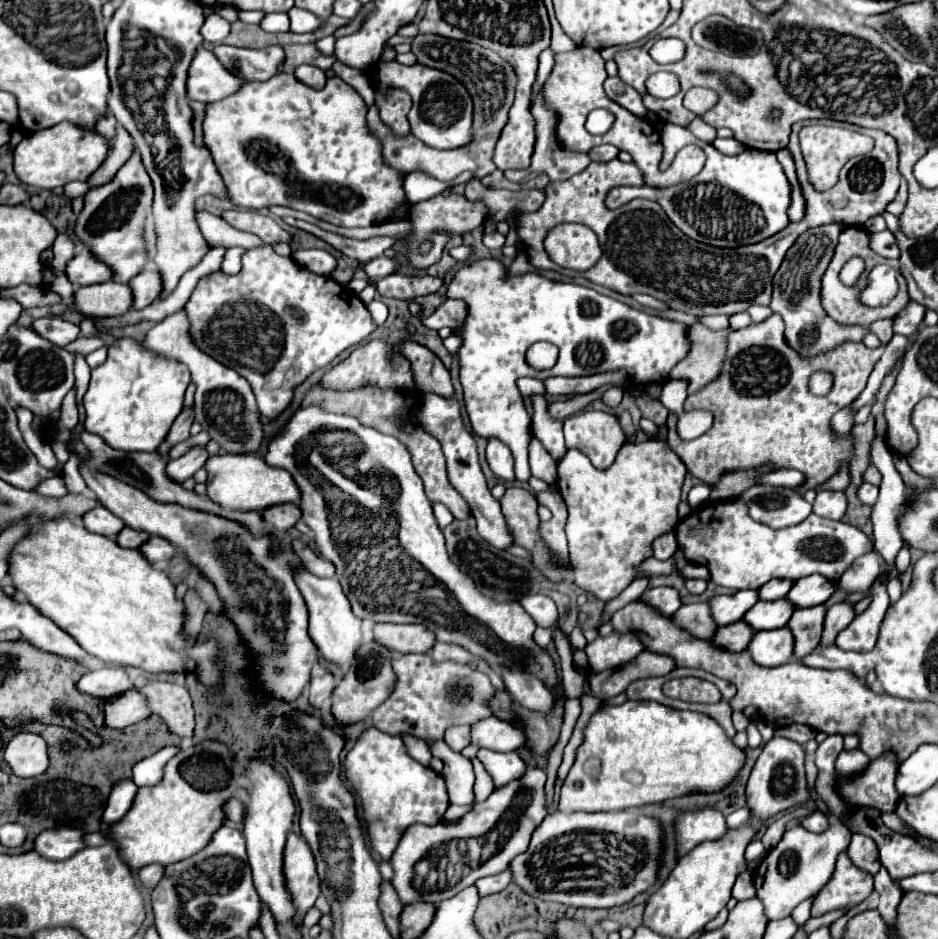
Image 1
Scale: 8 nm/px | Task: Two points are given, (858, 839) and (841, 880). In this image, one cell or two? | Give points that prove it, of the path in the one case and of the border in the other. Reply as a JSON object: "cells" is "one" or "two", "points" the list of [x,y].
{"cells":"two","points":[[847,851],[850,860],[860,870],[863,870],[866,874],[871,874],[873,877]]}

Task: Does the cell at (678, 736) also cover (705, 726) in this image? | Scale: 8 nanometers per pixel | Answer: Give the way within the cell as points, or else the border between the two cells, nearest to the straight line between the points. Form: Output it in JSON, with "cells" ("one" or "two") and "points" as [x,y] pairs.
{"cells":"one","points":[[692,730]]}

